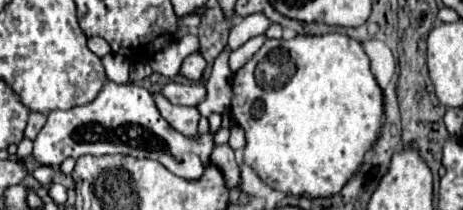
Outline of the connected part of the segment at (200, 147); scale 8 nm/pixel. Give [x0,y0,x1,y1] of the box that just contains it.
[33,81,213,181]

